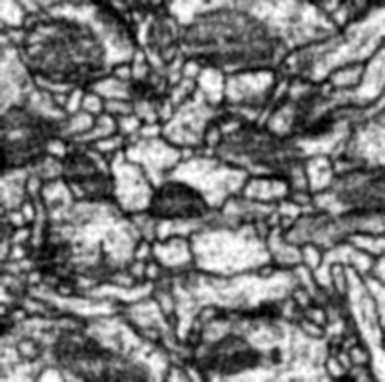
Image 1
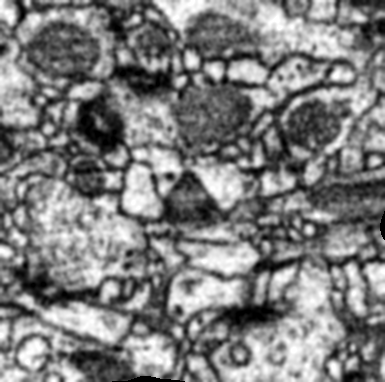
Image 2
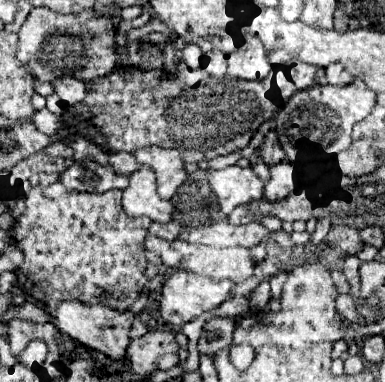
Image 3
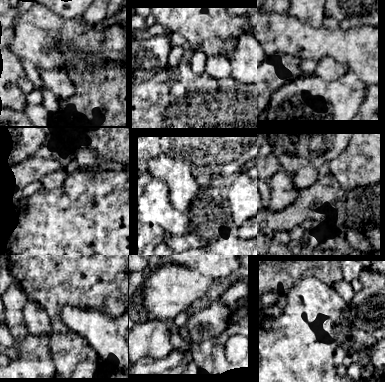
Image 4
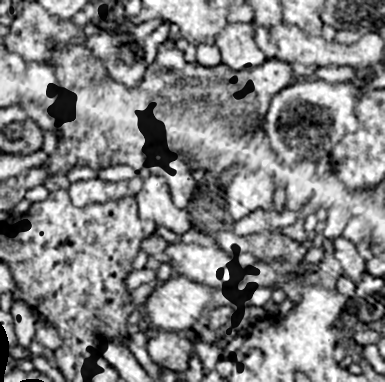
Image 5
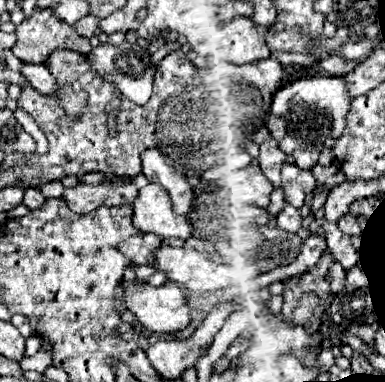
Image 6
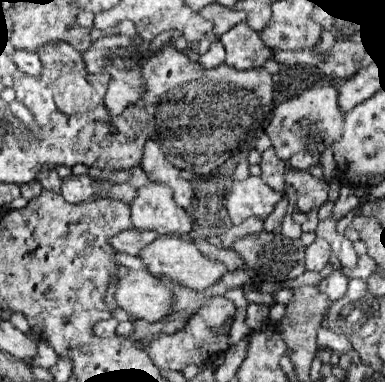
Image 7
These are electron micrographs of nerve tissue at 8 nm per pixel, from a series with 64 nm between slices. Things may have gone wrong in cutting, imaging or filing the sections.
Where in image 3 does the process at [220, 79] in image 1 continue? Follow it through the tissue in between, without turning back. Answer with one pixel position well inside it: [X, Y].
[215, 63]

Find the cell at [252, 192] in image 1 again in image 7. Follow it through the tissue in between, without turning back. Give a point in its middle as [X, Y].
[311, 194]

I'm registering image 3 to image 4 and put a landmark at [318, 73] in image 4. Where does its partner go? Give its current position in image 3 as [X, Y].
[325, 81]

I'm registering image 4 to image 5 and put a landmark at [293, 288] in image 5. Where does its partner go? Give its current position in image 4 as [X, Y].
[290, 292]

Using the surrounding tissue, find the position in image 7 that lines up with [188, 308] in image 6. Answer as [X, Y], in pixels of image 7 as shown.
[187, 301]

